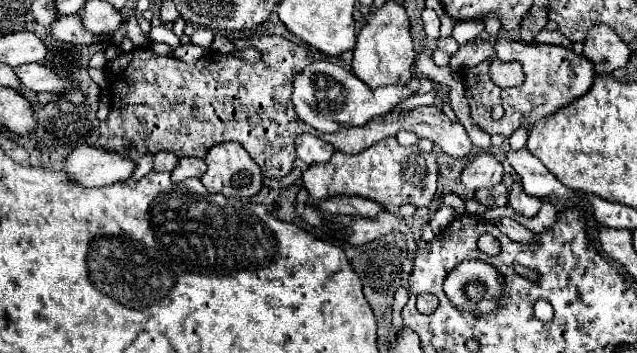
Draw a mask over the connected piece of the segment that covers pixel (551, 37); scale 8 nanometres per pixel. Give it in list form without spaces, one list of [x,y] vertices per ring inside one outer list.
[[[542,30],[536,36],[538,44],[558,44],[562,46],[562,34],[560,32],[550,32],[550,30]]]

